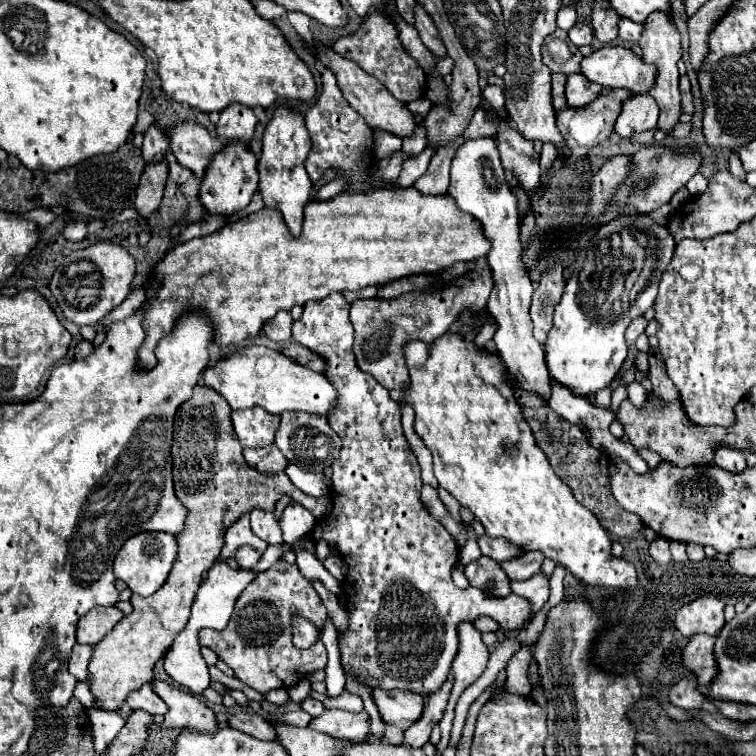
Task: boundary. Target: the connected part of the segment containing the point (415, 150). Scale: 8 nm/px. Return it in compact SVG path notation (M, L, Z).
M418 127L412 137L404 139L402 149L404 149L404 153L410 155L410 157L416 157L418 153L422 153L422 151L424 151L424 129Z

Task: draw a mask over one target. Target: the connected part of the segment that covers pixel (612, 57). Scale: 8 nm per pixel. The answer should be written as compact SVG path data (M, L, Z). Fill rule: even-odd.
M620 45L596 49L580 65L582 75L608 89L624 87L632 93L648 93L656 83L656 65L642 61L632 49Z

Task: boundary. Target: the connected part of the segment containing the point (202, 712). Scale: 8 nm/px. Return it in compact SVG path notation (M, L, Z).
M154 681L154 689L170 707L170 711L164 717L166 727L194 729L202 733L212 733L218 729L218 719L214 711L202 701L198 701L192 693L186 693L162 681Z

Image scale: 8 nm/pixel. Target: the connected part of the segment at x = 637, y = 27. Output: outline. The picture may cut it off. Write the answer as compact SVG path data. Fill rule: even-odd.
M620 17L618 27L620 27L620 39L630 41L630 43L636 43L640 33L642 33L642 25L632 21L632 19L628 19L628 17Z

